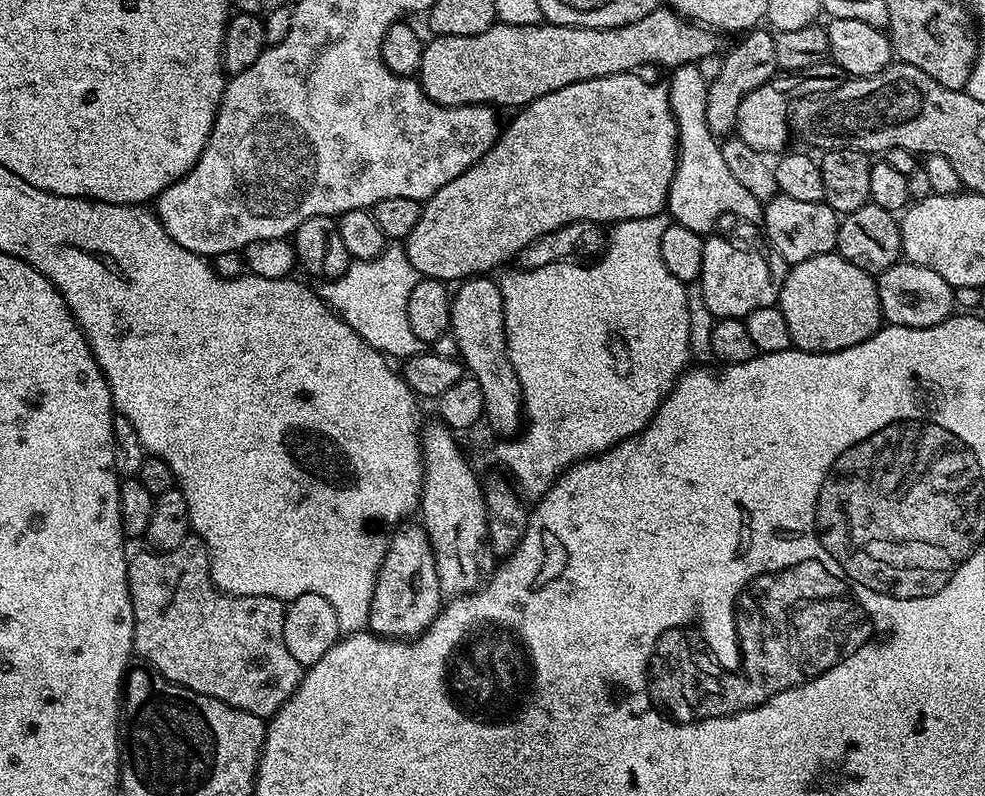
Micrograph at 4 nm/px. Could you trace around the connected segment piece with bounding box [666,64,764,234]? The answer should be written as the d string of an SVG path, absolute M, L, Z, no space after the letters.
M683 64L680 68L671 69L672 81L667 81L668 101L672 107L672 116L676 119L676 146L678 155L676 158L676 169L674 178L670 182L668 191L668 202L666 212L675 223L686 226L686 230L694 230L701 234L708 234L713 231L719 216L724 216L729 212L740 222L760 222L764 218L762 202L750 194L750 190L745 190L730 174L730 169L722 159L721 141L706 126L706 94L708 93L709 81L702 78L699 67L696 64Z

